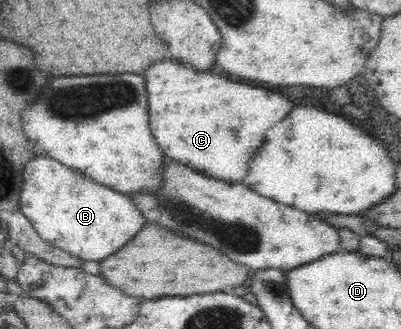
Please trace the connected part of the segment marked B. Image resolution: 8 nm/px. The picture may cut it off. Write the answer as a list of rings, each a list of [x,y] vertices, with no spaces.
[[[42,152],[25,165],[23,176],[24,187],[20,194],[19,211],[27,217],[44,241],[71,253],[74,257],[79,257],[84,262],[103,262],[108,255],[122,249],[142,229],[146,221],[130,197],[96,183],[82,172],[62,165]]]

